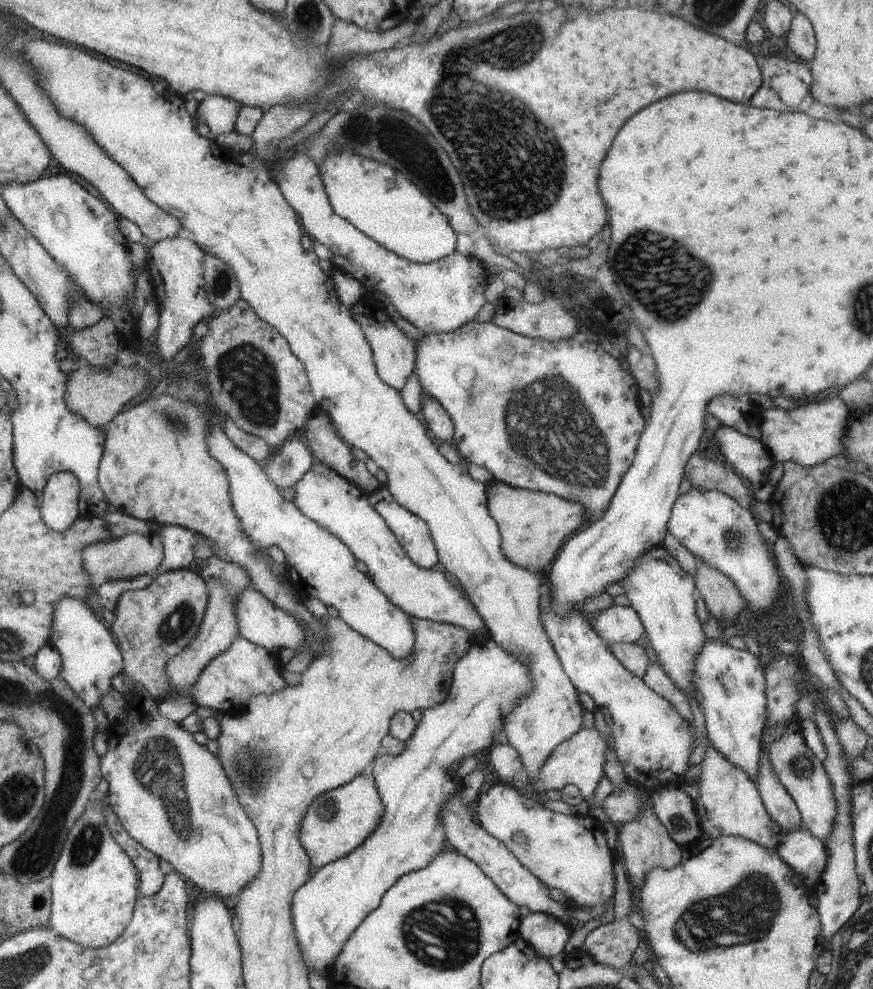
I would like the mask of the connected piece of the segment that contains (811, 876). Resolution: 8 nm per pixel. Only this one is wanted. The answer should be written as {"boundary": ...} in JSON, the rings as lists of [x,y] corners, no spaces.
{"boundary":[[[806,828],[793,833],[782,833],[783,838],[776,851],[780,858],[801,877],[810,892],[827,865],[827,850],[824,843],[810,835]]]}

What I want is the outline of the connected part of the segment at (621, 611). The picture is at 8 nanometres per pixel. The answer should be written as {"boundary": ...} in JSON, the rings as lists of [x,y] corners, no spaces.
{"boundary":[[[614,605],[593,615],[591,627],[610,643],[636,643],[644,638],[644,627],[632,607]]]}

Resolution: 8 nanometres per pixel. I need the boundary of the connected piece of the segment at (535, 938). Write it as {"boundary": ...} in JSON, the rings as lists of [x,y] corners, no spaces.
{"boundary":[[[530,913],[521,919],[519,935],[528,946],[545,959],[562,954],[571,937],[570,930],[559,920],[542,913]]]}

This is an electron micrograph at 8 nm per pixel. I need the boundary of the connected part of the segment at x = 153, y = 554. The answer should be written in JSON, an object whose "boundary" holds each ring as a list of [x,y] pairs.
{"boundary":[[[154,532],[148,536],[139,534],[127,534],[121,539],[99,542],[86,548],[81,552],[83,569],[90,575],[102,576],[108,581],[133,580],[138,576],[155,574],[160,568],[164,558],[163,544],[161,538]]]}

